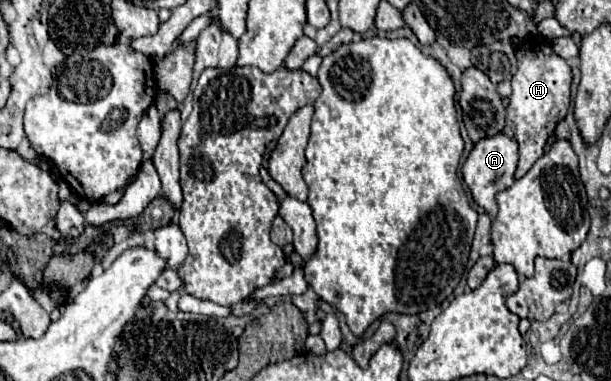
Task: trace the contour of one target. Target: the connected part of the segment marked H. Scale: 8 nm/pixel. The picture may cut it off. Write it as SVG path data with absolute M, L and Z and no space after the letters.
M541 36L525 38L515 52L519 68L511 80L513 94L507 106L505 134L511 134L511 138L519 142L519 164L515 172L515 178L519 180L523 174L527 174L535 160L543 156L549 136L567 114L567 108L571 104L571 68Z

